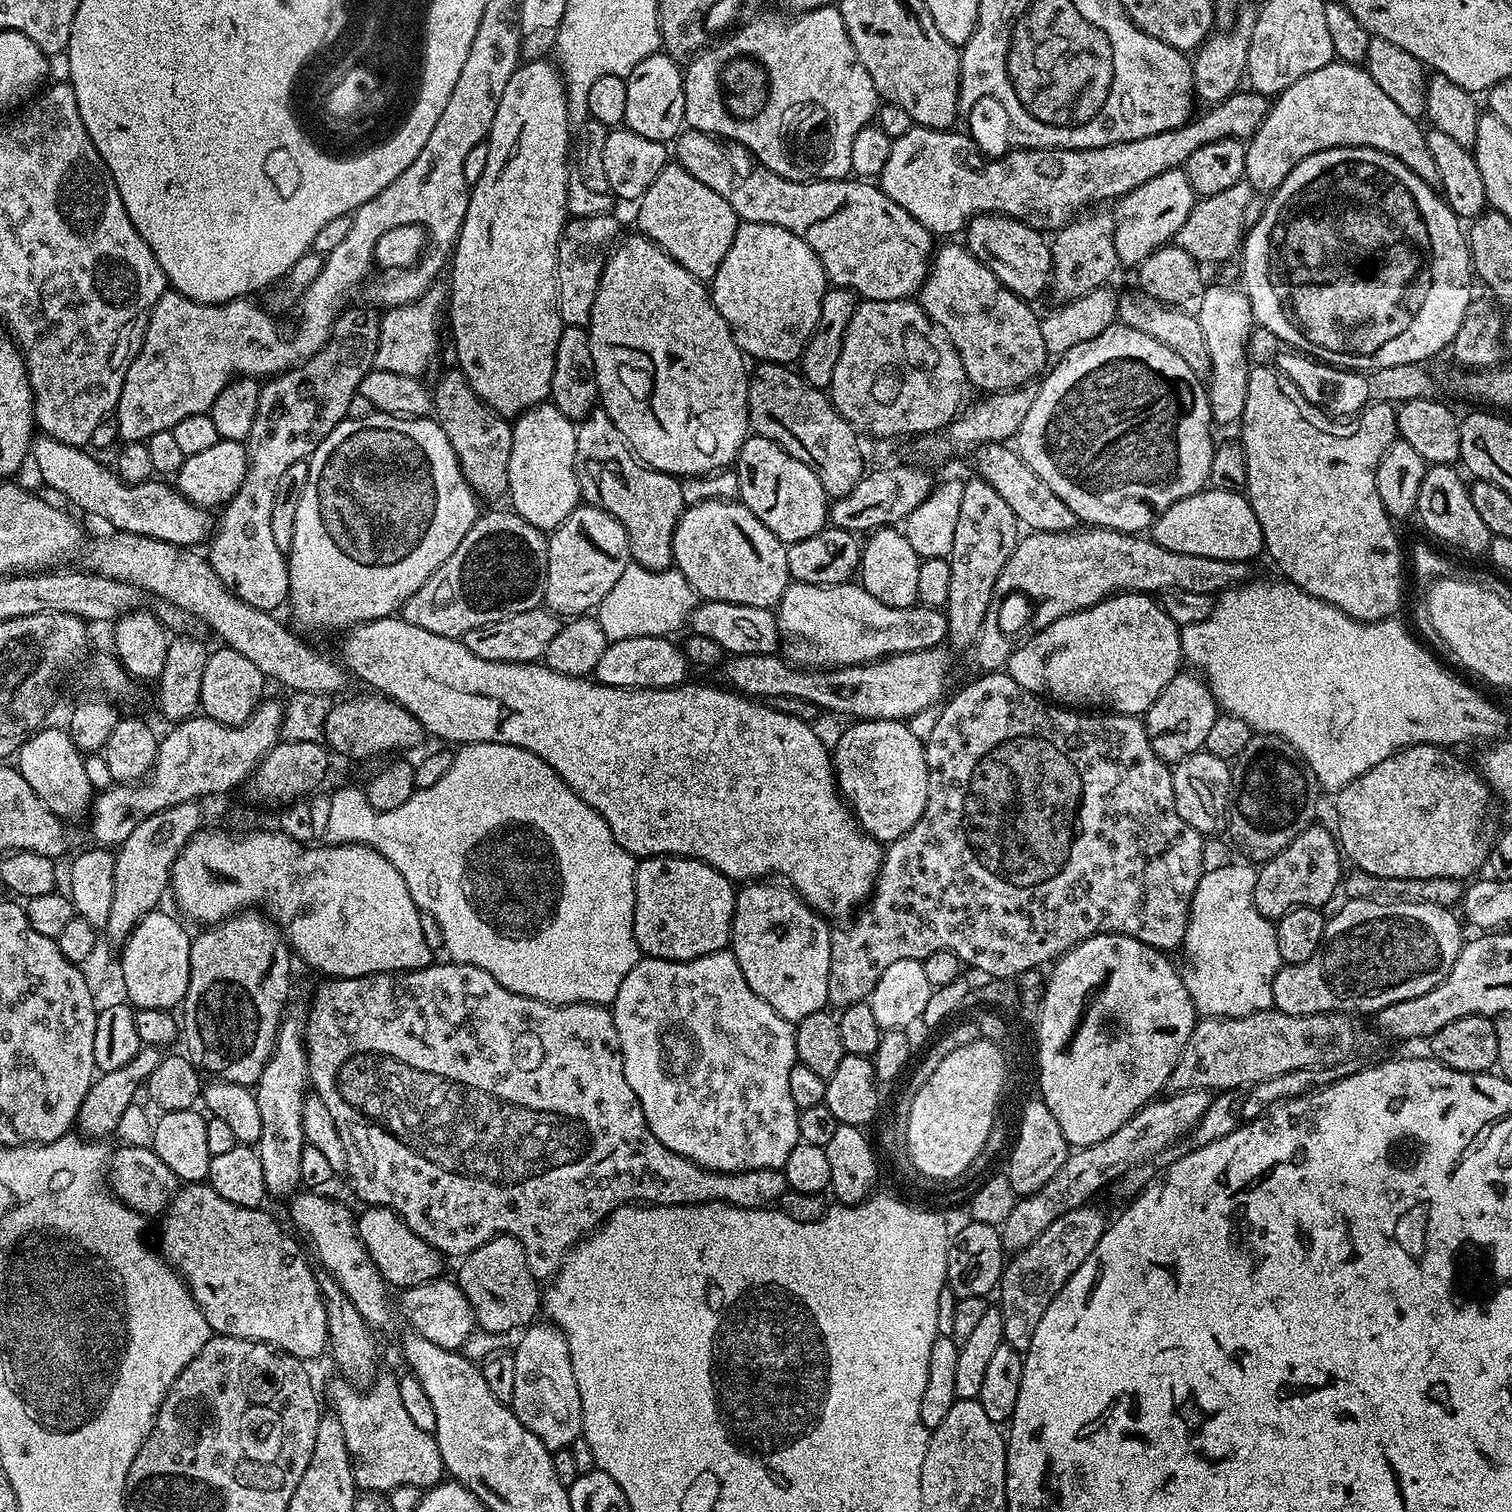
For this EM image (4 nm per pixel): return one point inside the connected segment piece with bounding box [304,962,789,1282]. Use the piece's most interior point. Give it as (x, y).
(471, 1112)

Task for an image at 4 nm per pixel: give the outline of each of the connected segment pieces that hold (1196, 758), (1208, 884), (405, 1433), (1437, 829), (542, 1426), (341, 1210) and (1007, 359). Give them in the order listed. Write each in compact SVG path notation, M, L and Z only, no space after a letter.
M1203 750L1179 760L1172 768L1174 806L1182 814L1182 822L1194 826L1202 834L1220 834L1228 827L1228 805L1232 798L1232 769L1229 761L1214 758Z
M1230 862L1226 866L1222 866L1222 870L1210 870L1200 877L1198 882L1198 890L1194 890L1194 898L1192 899L1192 909L1188 915L1188 925L1186 926L1186 934L1184 935L1184 943L1182 945L1182 953L1188 959L1188 965L1182 968L1184 985L1190 994L1190 998L1194 1002L1197 1013L1201 1017L1211 1018L1214 1016L1225 1016L1226 1018L1242 1018L1249 1016L1255 1012L1266 1012L1273 1007L1272 1003L1272 987L1274 986L1274 978L1278 974L1278 970L1282 967L1282 961L1278 954L1278 938L1276 937L1276 925L1273 921L1263 917L1258 912L1254 902L1254 886L1256 880L1257 869L1251 863L1236 864Z
M377 1375L363 1390L336 1392L331 1411L342 1422L352 1473L357 1489L365 1492L389 1493L398 1486L413 1484L421 1490L436 1487L445 1479L442 1454L435 1435L414 1426L406 1406L402 1406L399 1379L394 1375Z
M1411 744L1408 748L1401 748L1399 752L1396 752L1390 758L1386 758L1386 762L1378 762L1378 766L1366 770L1366 774L1354 778L1354 782L1350 782L1345 788L1341 788L1339 792L1335 793L1334 800L1336 800L1337 828L1335 828L1335 831L1338 833L1338 843L1343 855L1347 857L1347 859L1349 856L1362 871L1369 872L1372 878L1448 878L1463 881L1465 879L1464 876L1468 876L1467 878L1475 877L1477 873L1479 873L1476 871L1478 871L1483 864L1485 867L1485 865L1489 863L1498 835L1498 816L1495 811L1492 813L1491 808L1492 800L1494 801L1494 793L1492 789L1488 787L1484 777L1480 775L1479 771L1477 771L1473 765L1471 768L1466 761L1459 760L1452 752L1455 751L1438 744Z
M551 1322L533 1323L519 1333L514 1358L514 1398L512 1413L549 1450L566 1448L581 1439L584 1430L582 1398L570 1366L570 1346L560 1329Z
M300 1190L300 1191L297 1191L295 1193L295 1195L293 1195L291 1197L290 1203L292 1203L292 1205L290 1205L289 1208L288 1208L288 1216L289 1216L290 1219L292 1219L293 1226L297 1228L297 1230L295 1229L295 1231L297 1233L299 1233L299 1235L301 1237L303 1237L302 1235L304 1235L305 1238L308 1239L308 1244L309 1244L310 1247L312 1247L313 1253L311 1252L311 1255L314 1257L314 1260L315 1260L314 1255L316 1255L317 1261L315 1260L315 1263L317 1265L319 1265L318 1263L320 1263L321 1266L324 1267L323 1271L325 1273L328 1273L328 1274L331 1275L332 1279L335 1280L338 1287L340 1287L342 1289L342 1291L344 1291L345 1294L347 1294L347 1296L350 1298L350 1302L354 1302L354 1306L358 1310L358 1314L362 1314L362 1318L364 1319L364 1321L366 1323L368 1323L369 1326L375 1326L377 1329L384 1328L384 1327L387 1326L388 1323L391 1322L392 1312L393 1312L393 1316L394 1316L393 1305L392 1305L392 1308L391 1308L391 1306L388 1305L388 1300L387 1300L388 1292L390 1292L389 1285L382 1278L382 1274L378 1270L378 1266L374 1266L374 1262L370 1258L370 1254L366 1250L366 1246L360 1240L360 1231L356 1228L357 1217L354 1215L354 1212L353 1212L353 1216L352 1216L351 1210L348 1209L346 1205L339 1204L338 1201L331 1200L330 1197L324 1196L324 1195L328 1195L328 1194L321 1194L319 1191L316 1191L316 1190Z
M963 243L935 249L928 277L924 279L918 293L918 303L926 315L948 335L948 341L955 346L956 353L962 358L969 385L973 389L981 388L981 393L1005 392L1007 388L1035 381L1049 363L1050 353L1046 350L1040 329L1041 317L1032 313L1033 305L1002 286L996 275L982 262L978 262L978 258L974 258L974 254Z

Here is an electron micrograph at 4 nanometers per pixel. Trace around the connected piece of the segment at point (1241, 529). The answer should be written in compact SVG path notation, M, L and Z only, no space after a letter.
M1211 486L1174 502L1174 506L1156 517L1150 536L1158 546L1166 550L1219 560L1252 562L1256 555L1261 555L1264 546L1262 530L1247 495L1244 492L1231 492Z

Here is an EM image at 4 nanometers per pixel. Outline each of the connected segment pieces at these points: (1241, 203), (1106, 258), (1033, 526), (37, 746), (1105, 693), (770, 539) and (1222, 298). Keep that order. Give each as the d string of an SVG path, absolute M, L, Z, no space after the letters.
M1245 179L1230 186L1230 190L1199 197L1196 205L1190 210L1190 218L1186 218L1182 230L1178 230L1174 241L1175 247L1186 250L1186 254L1190 254L1190 258L1194 258L1201 266L1220 264L1223 260L1230 259L1235 252L1237 255L1246 235L1244 219L1248 216L1248 207L1251 206L1252 199L1254 193Z
M1094 210L1091 212L1094 212L1088 216L1081 215L1079 218L1073 219L1072 221L1069 221L1067 224L1065 224L1062 228L1057 229L1057 232L1053 235L1053 238L1051 239L1049 248L1052 252L1052 278L1050 281L1051 286L1051 296L1053 295L1057 300L1057 303L1068 303L1070 301L1077 300L1080 297L1084 297L1088 293L1092 293L1094 289L1098 289L1103 287L1107 282L1108 278L1113 274L1115 268L1118 268L1119 260L1117 258L1117 246L1115 242L1113 242L1113 235L1116 232L1116 220L1115 215L1111 212L1096 212L1100 210Z
M984 443L973 449L972 458L979 479L994 487L1002 495L1010 510L1014 511L1017 521L1029 531L1034 532L1068 532L1073 531L1078 524L1076 515L1060 498L1054 490L1038 478L1036 474L1021 459L1013 447L1005 443Z
M44 726L31 738L24 741L18 753L18 771L26 782L30 782L30 790L45 804L54 815L65 822L71 822L75 816L89 811L94 799L94 789L90 786L90 778L86 778L84 756L74 746L63 727L48 728Z
M1128 590L1033 631L1033 636L1025 644L1017 643L1013 647L1006 671L1018 686L1057 705L1071 706L1076 710L1100 710L1105 704L1105 709L1120 712L1123 716L1140 716L1181 671L1180 629L1159 599Z
M711 500L701 504L689 504L674 530L672 558L674 568L686 578L697 597L705 601L717 600L742 606L775 609L790 583L784 541L779 540L746 505L736 500Z
M1224 284L1209 286L1206 290L1206 298L1202 298L1202 310L1196 315L1202 325L1202 335L1206 337L1206 346L1210 349L1210 362L1212 370L1207 381L1208 401L1212 407L1212 419L1217 425L1235 425L1240 419L1242 410L1246 406L1246 390L1250 373L1248 373L1248 339L1253 339L1254 317L1252 307L1248 301L1248 295L1239 287L1227 288Z

